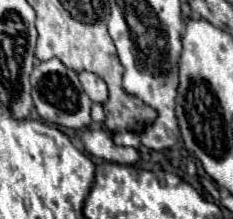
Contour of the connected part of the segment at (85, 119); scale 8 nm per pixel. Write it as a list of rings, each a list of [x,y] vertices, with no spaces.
[[[50,58],[50,60],[34,66],[34,70],[30,74],[30,84],[32,84],[32,100],[36,106],[36,112],[42,120],[62,126],[62,128],[70,128],[70,130],[82,130],[92,122],[92,118],[90,118],[92,102],[88,98],[88,94],[82,90],[82,84],[78,82],[76,72],[66,68],[58,58]]]

